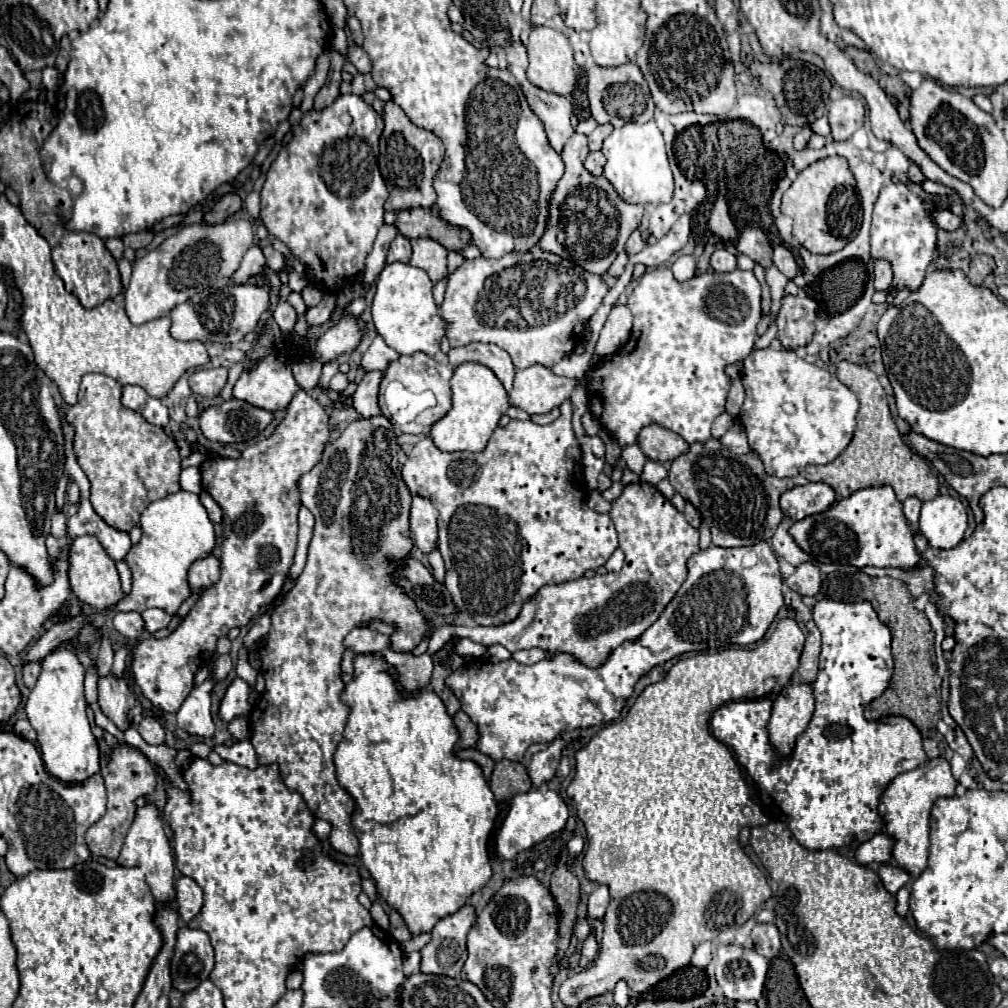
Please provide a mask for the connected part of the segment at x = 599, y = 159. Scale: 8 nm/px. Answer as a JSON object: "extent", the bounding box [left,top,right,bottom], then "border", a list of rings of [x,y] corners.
{"extent":[584,152,606,176],"border":[[[590,152],[588,158],[586,158],[586,162],[584,162],[584,166],[586,166],[586,170],[592,176],[600,176],[602,168],[604,168],[604,162],[606,162],[606,158],[602,156],[602,152]]]}

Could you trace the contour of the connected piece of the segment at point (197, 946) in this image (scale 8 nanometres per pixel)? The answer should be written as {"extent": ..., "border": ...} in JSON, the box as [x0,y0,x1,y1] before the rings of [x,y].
{"extent":[172,926,214,992],"border":[[[182,926],[178,930],[176,950],[172,956],[172,984],[180,992],[190,992],[214,968],[214,950],[210,938],[202,930]]]}

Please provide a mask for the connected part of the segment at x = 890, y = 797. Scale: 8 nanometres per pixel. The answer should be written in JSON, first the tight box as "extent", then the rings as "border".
{"extent":[878,756,956,876],"border":[[[938,756],[924,766],[918,766],[910,772],[896,776],[884,790],[880,806],[878,806],[878,816],[884,824],[882,832],[894,840],[892,856],[898,862],[898,868],[908,872],[910,876],[918,876],[926,868],[928,846],[930,846],[930,840],[928,840],[930,808],[932,808],[934,800],[940,798],[942,794],[952,796],[954,788],[956,788],[956,780],[950,774],[950,764],[948,764],[948,760]]]}

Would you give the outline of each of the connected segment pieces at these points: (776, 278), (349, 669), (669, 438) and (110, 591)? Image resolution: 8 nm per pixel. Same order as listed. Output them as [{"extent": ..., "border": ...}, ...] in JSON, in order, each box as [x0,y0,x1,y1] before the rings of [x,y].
[{"extent":[766,266,788,316],"border":[[[770,266],[766,270],[766,282],[768,282],[770,290],[772,290],[772,300],[774,300],[772,302],[772,316],[776,316],[778,308],[780,308],[780,302],[784,298],[784,286],[788,284],[788,278],[776,266]]]},{"extent":[342,650,358,682],"border":[[[352,650],[344,652],[344,658],[342,658],[342,678],[344,678],[344,682],[350,682],[352,676],[354,676],[354,656],[358,656],[358,654],[352,652]]]},{"extent":[638,424,688,462],"border":[[[648,424],[638,434],[638,446],[650,460],[666,462],[688,450],[688,442],[684,442],[676,432],[662,428],[660,424]]]},{"extent":[68,536,124,610],"border":[[[78,536],[74,540],[70,540],[68,546],[68,578],[70,578],[70,588],[76,594],[76,598],[96,610],[102,608],[110,608],[112,604],[116,604],[118,600],[122,600],[124,592],[120,586],[120,576],[116,572],[114,560],[106,554],[106,550],[102,548],[102,544],[98,542],[96,536]]]}]

